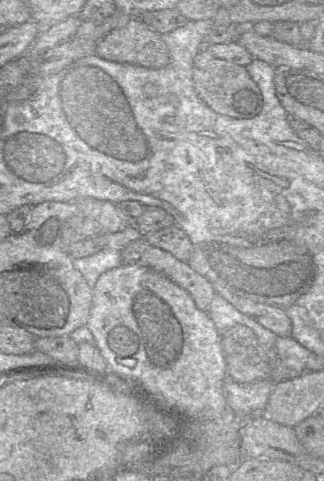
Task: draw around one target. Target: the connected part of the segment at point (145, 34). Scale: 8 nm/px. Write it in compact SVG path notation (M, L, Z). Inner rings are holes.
M135 16L100 39L95 53L110 61L148 68L162 68L170 61L162 36Z

